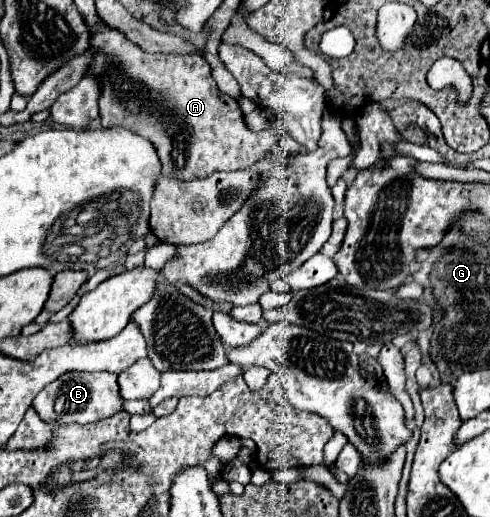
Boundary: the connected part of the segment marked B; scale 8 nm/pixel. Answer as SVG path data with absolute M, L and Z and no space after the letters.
M66 373L42 389L34 397L32 407L40 419L50 425L88 425L124 411L122 399L118 397L118 383L112 373Z

